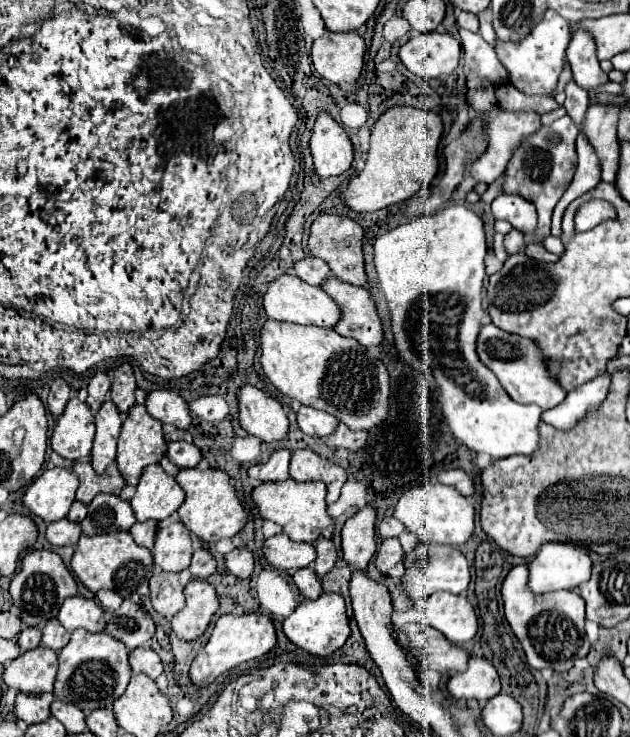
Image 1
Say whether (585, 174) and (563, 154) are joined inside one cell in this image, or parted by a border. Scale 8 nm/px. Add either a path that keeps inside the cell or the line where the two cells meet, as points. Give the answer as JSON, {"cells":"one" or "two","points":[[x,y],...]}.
{"cells":"two","points":[[551,234],[551,218],[554,207],[562,198],[564,191],[570,186],[574,176],[577,163],[576,139],[579,132]]}

